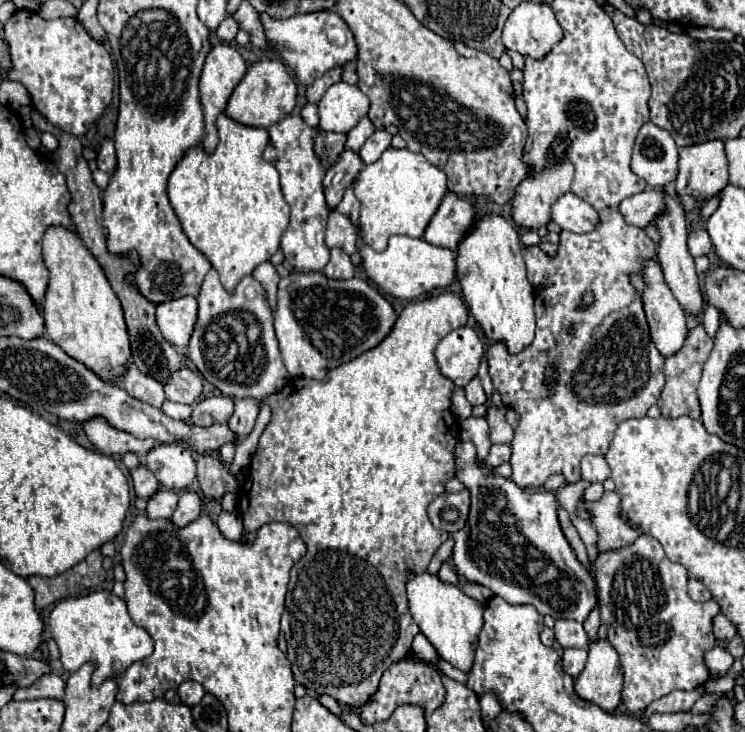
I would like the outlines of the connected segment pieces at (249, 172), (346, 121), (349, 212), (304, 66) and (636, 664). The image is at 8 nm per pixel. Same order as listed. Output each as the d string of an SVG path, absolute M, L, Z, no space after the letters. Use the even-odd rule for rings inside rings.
M225 113L219 115L217 129L219 129L217 149L213 153L207 153L201 145L187 149L187 153L183 155L183 159L177 163L169 177L167 193L189 241L211 261L213 269L217 269L223 287L227 291L233 291L233 287L245 275L251 275L251 271L257 265L269 261L269 257L279 249L279 239L289 225L289 205L281 195L279 171L275 163L263 159L263 151L271 143L269 131L263 127L241 125L227 117Z
M343 81L331 85L319 101L319 127L333 133L349 133L369 111L369 99L355 85Z
M349 185L347 187L347 191L345 191L345 197L343 197L343 201L339 203L339 207L337 207L337 211L339 213L343 213L343 215L347 215L353 223L355 223L355 227L357 227L357 219L359 219L359 199L355 197L355 191L353 191L353 185Z
M335 11L295 15L283 21L273 21L269 15L263 15L261 21L267 33L269 45L283 57L283 61L293 69L295 77L303 85L311 85L317 77L325 75L333 67L355 61L357 57L357 45L355 45L353 33Z
M625 511L619 513L625 523L629 523L639 537L623 547L613 551L599 551L597 557L591 561L591 567L595 569L597 579L597 597L599 597L599 609L601 609L601 621L607 625L609 631L609 643L615 647L621 669L623 669L623 703L631 713L641 713L649 703L655 699L675 691L691 691L695 685L701 685L707 681L709 671L703 665L703 653L715 645L713 637L713 617L719 615L719 603L705 601L695 603L687 595L687 569L683 565L671 563L661 547L661 543L647 535L639 525L635 525Z

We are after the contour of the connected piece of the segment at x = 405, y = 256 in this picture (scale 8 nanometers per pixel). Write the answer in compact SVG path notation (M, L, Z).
M393 235L389 239L389 247L381 253L373 251L371 247L363 245L361 239L357 241L357 249L363 257L363 267L369 279L373 279L385 293L399 297L399 299L419 299L429 295L433 289L445 289L455 281L457 263L455 251L437 247L427 243L425 239L413 239L407 235Z

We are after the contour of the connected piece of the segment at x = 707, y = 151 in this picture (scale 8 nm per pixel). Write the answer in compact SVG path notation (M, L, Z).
M721 139L679 149L679 173L675 179L675 191L679 195L681 205L687 211L701 207L703 205L701 201L717 195L719 191L723 191L725 185L727 185L727 155L725 155L725 143Z

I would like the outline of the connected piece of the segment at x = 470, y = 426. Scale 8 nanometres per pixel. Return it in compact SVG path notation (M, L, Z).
M469 417L469 419L461 421L461 425L459 425L459 437L465 439L465 441L471 441L477 447L477 457L481 461L487 457L487 451L491 449L487 419Z

